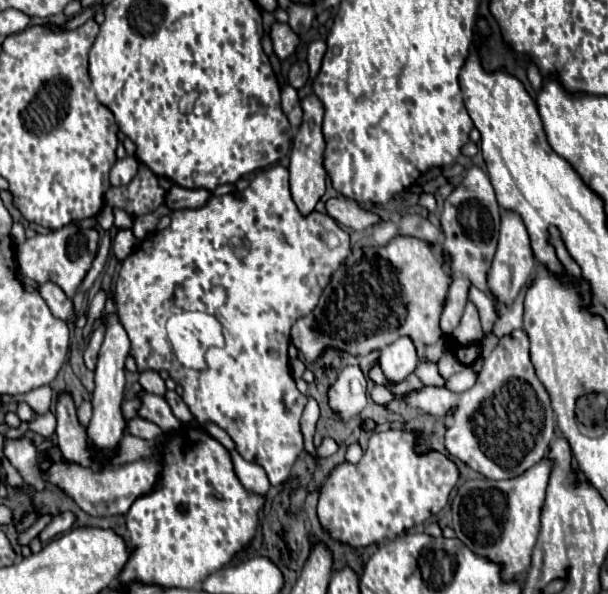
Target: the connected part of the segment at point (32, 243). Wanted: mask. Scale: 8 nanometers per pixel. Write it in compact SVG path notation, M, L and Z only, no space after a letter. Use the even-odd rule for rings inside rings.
M66 225L58 231L50 231L44 235L36 235L18 245L18 269L22 275L34 281L52 281L56 283L68 297L74 297L78 285L82 283L86 271L92 265L94 249L98 247L98 231L96 229L80 229L76 225Z

